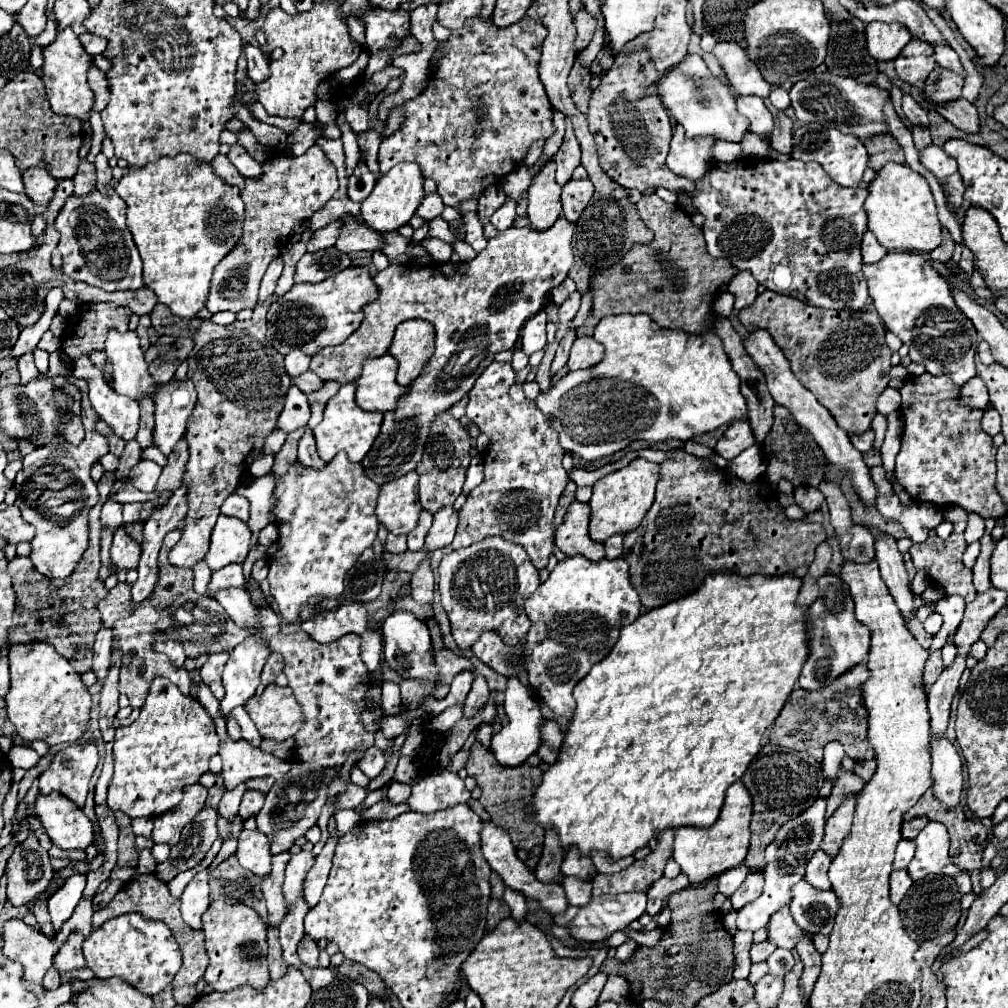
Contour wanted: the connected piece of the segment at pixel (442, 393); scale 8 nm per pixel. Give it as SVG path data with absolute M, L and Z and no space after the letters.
M558 218L556 224L544 232L512 226L488 242L488 246L470 262L470 270L464 278L460 274L446 278L440 266L390 266L374 276L380 296L364 308L366 318L362 326L346 342L328 346L312 356L310 370L322 380L348 384L360 376L365 359L388 352L400 322L422 318L434 324L436 352L432 360L410 384L410 392L400 400L398 410L384 414L382 430L372 450L362 460L364 474L378 486L416 468L422 460L432 420L472 390L484 368L492 364L496 350L513 348L522 326L540 312L552 288L564 282L574 264L574 226L576 224L566 218Z

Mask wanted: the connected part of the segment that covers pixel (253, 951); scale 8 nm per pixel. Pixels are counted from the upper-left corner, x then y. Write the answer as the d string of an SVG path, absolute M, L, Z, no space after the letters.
M212 902L202 916L202 932L206 938L206 950L210 956L208 970L204 980L218 992L228 992L238 986L252 986L264 990L268 984L268 966L266 966L266 924L260 920L256 910L244 904L226 904Z

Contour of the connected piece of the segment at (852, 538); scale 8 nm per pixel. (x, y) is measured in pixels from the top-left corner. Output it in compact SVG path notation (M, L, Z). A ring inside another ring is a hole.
M824 480L820 484L820 492L826 496L830 516L832 516L832 526L838 534L844 560L854 560L860 564L870 562L874 558L874 538L868 528L852 522L848 502L840 486Z

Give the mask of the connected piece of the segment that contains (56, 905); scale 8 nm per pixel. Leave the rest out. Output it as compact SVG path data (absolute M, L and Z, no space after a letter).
M74 874L70 876L64 886L50 896L48 900L48 910L50 910L50 918L52 918L52 926L54 926L54 932L60 932L62 924L72 916L76 904L80 902L82 898L82 892L84 892L84 886L86 886L86 876L82 874Z

